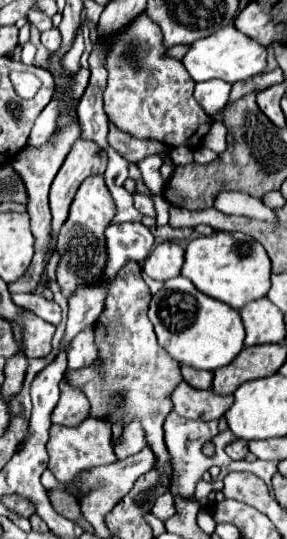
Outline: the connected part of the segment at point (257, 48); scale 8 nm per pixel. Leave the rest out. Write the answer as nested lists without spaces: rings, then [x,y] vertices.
[[[225,26],[221,30],[217,30],[215,34],[197,40],[195,44],[189,46],[189,52],[183,56],[181,60],[189,72],[189,76],[195,82],[205,82],[211,78],[221,78],[225,82],[239,82],[239,80],[247,80],[255,74],[265,72],[267,66],[267,48],[257,44],[255,40],[243,36],[235,26]]]

